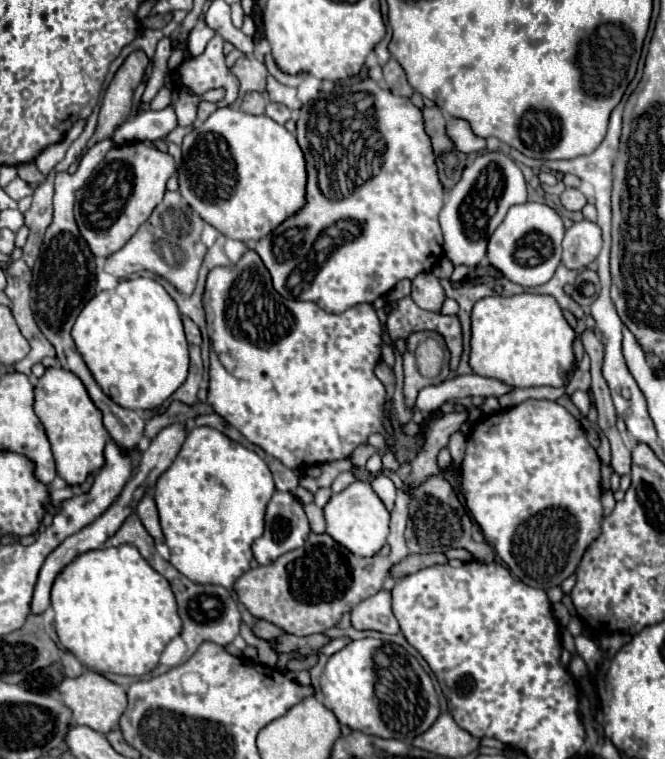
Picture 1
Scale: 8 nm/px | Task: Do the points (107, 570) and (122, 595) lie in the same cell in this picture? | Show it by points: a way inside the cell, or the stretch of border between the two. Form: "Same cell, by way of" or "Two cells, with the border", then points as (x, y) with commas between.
Same cell, by way of (122, 571)

